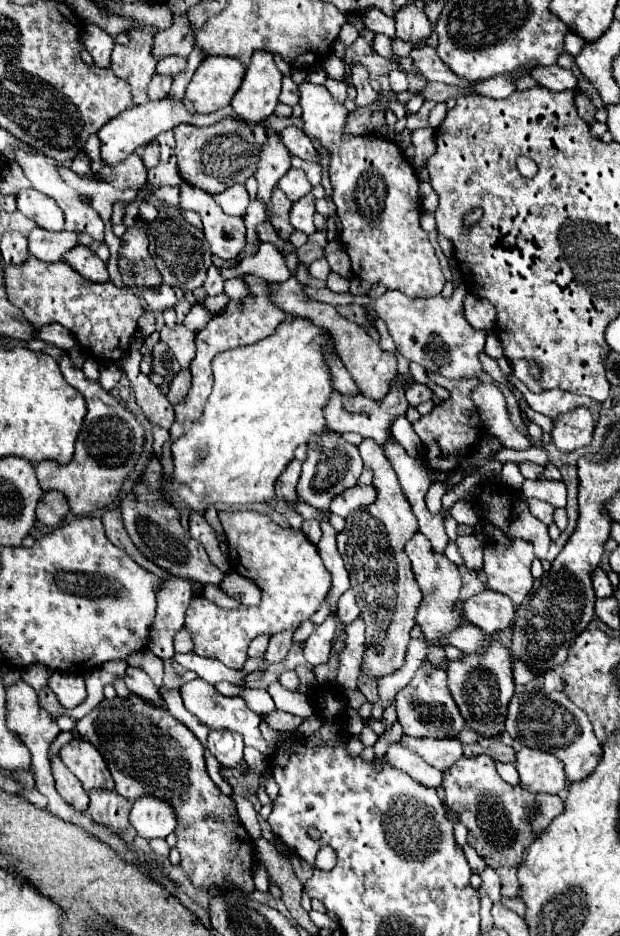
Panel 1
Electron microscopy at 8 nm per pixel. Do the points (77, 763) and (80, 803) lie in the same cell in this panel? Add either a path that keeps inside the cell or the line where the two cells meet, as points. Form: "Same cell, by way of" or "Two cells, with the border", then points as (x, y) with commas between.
Two cells, with the border (59, 756), (62, 760), (62, 763), (66, 765), (66, 767), (82, 782), (84, 789), (87, 792), (89, 792)

